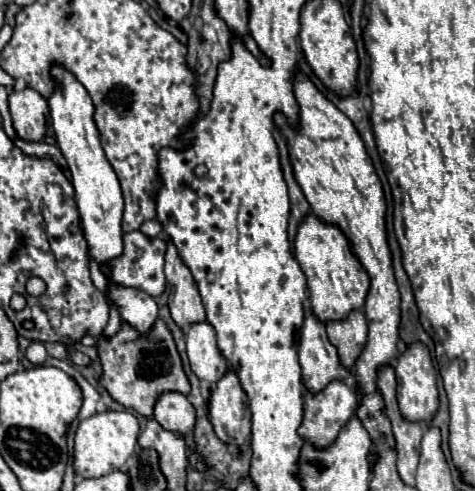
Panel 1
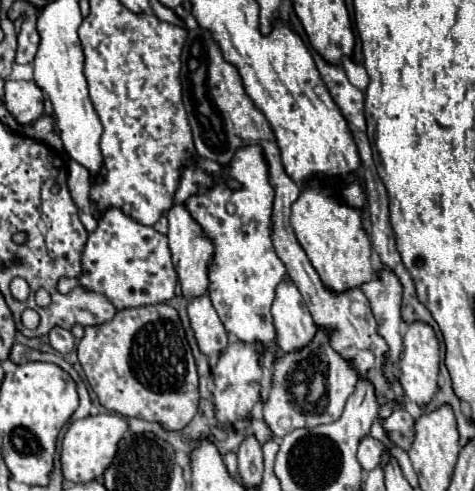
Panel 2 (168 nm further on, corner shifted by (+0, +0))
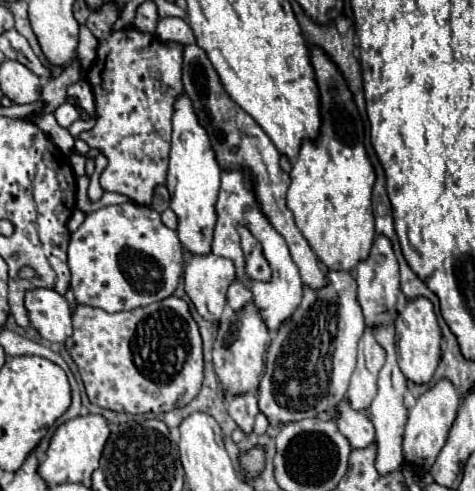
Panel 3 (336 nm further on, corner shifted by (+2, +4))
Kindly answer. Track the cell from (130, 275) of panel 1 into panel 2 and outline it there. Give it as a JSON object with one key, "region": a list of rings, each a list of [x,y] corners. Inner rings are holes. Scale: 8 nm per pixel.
{"region":[[[117,207],[107,209],[99,219],[99,227],[89,235],[83,249],[83,275],[79,280],[61,278],[57,289],[60,293],[67,294],[79,283],[91,291],[107,295],[107,299],[117,309],[167,303],[175,295],[177,287],[177,275],[173,271],[167,237],[157,233],[153,227],[129,219]]]}

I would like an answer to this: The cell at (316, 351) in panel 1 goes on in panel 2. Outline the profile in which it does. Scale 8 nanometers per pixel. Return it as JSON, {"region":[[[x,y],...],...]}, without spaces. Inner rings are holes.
{"region":[[[289,277],[277,287],[277,297],[273,301],[273,323],[277,327],[277,343],[283,353],[301,351],[317,335],[317,325],[301,299],[301,293]]]}

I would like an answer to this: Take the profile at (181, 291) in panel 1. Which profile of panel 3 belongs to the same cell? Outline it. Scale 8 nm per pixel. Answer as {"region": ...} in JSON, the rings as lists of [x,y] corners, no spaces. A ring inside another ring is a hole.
{"region":[[[181,93],[175,99],[167,189],[171,193],[171,209],[179,217],[177,235],[191,255],[207,255],[211,251],[211,231],[215,227],[215,199],[219,193],[219,177],[221,167],[211,147],[209,133],[201,127],[191,97],[187,93]]]}

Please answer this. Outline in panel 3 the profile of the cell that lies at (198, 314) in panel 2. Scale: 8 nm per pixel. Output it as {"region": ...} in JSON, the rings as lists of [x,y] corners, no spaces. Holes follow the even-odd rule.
{"region":[[[193,255],[191,261],[185,265],[185,291],[193,305],[197,307],[199,315],[207,321],[217,321],[223,313],[227,303],[227,289],[235,279],[235,267],[229,259],[219,259],[217,255]]]}

